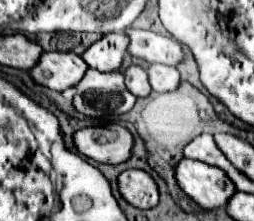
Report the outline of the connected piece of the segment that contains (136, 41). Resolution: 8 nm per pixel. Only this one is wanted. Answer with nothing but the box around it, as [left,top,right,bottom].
[126,29,184,65]

